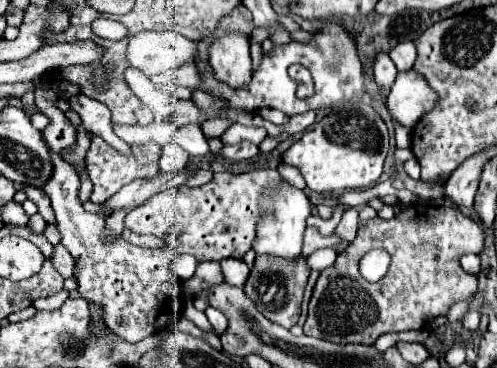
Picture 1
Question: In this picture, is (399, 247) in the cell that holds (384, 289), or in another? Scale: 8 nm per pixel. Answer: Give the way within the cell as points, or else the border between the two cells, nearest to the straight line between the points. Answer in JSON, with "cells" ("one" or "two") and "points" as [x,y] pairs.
{"cells":"one","points":[[394,268]]}

